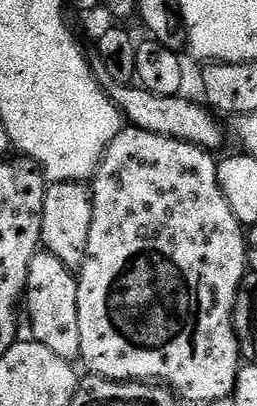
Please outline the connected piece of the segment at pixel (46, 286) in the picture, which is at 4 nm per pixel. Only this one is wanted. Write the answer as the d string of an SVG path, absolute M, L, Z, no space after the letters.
M39 250L28 266L28 282L24 293L24 312L30 315L29 335L40 346L48 346L52 354L71 362L80 357L80 306L77 275L52 253Z

